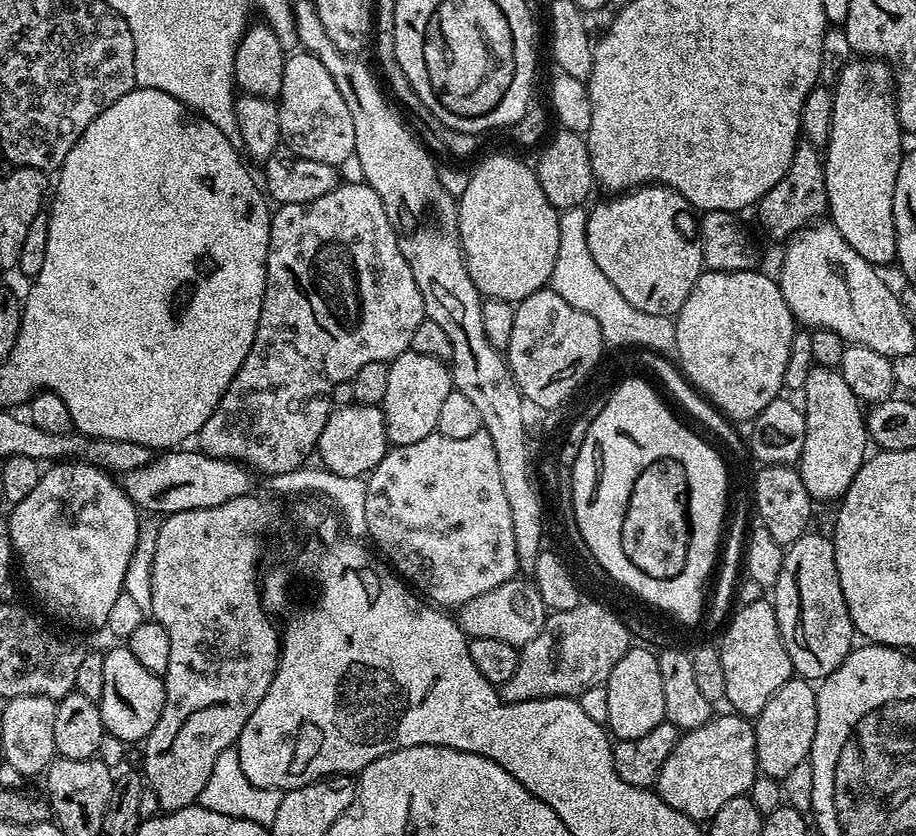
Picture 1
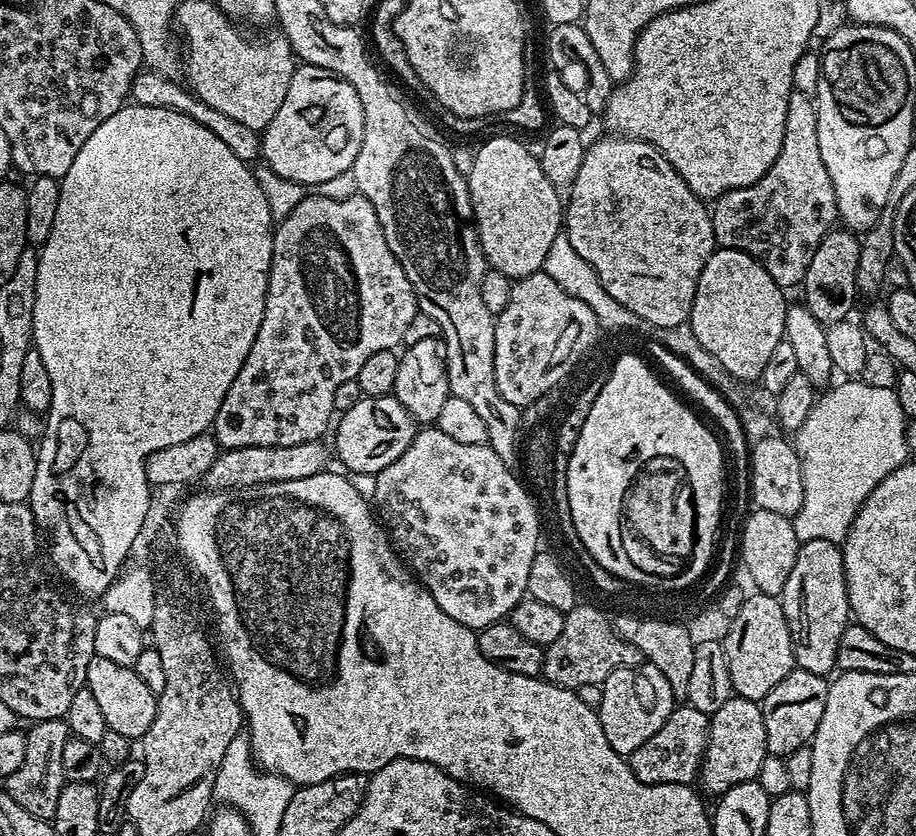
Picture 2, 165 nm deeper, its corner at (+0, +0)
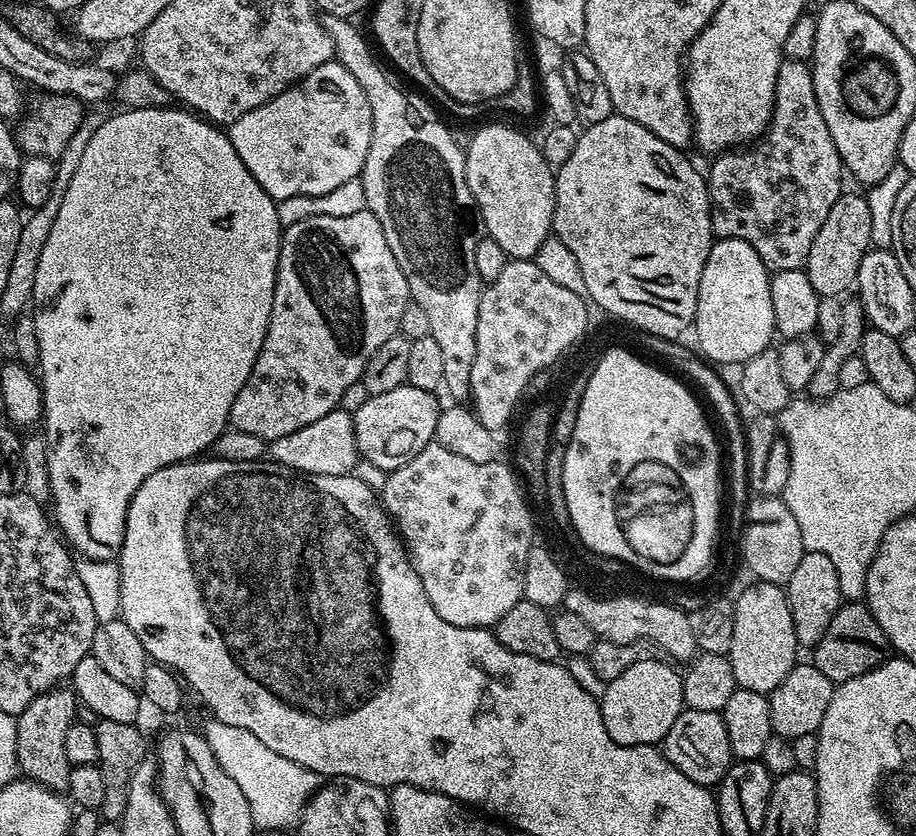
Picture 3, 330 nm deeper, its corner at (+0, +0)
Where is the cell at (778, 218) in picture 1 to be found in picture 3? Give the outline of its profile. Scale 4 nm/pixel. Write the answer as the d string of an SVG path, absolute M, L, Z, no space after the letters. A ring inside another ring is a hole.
M783 59L778 66L778 78L774 82L774 106L772 107L772 117L768 123L768 129L763 136L755 141L754 146L745 147L743 150L729 150L721 152L715 157L712 169L707 169L706 179L708 182L708 201L712 211L712 235L722 240L741 240L750 246L762 258L762 262L768 268L769 273L775 274L780 271L803 269L808 262L810 246L814 242L814 234L822 230L822 222L826 222L826 214L830 214L830 206L838 202L842 185L846 180L846 169L840 163L840 155L834 146L834 138L830 138L830 129L826 127L826 118L822 118L822 109L818 106L818 94L814 94L814 78L812 70L807 60Z

